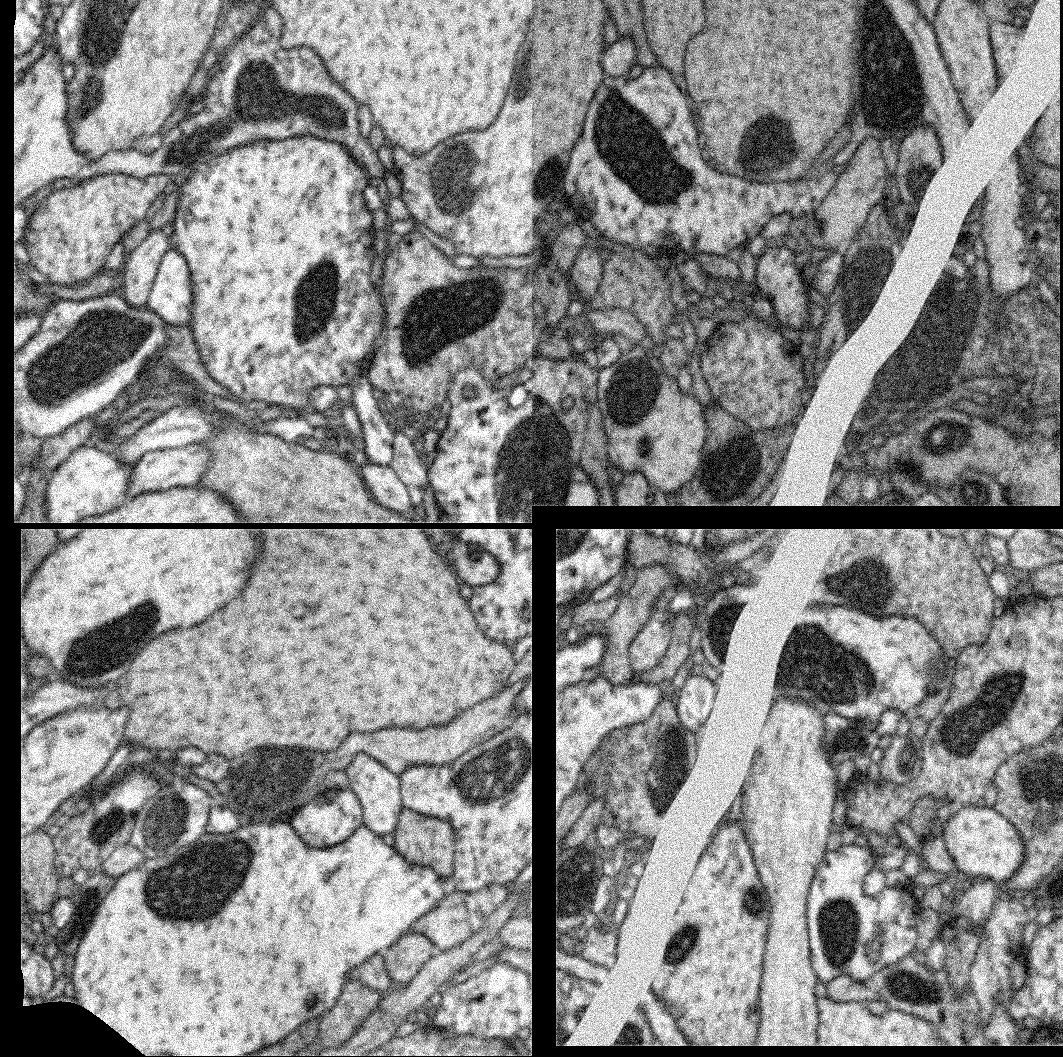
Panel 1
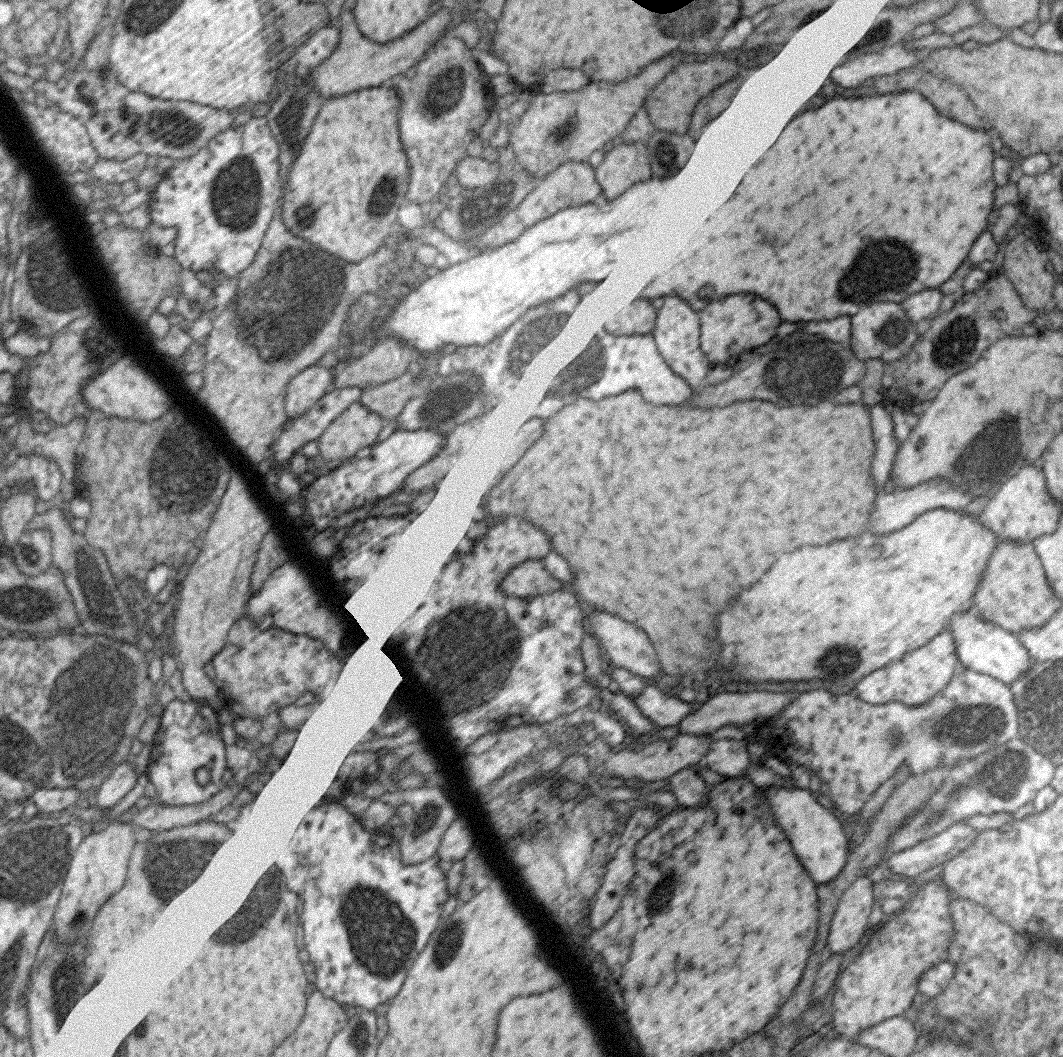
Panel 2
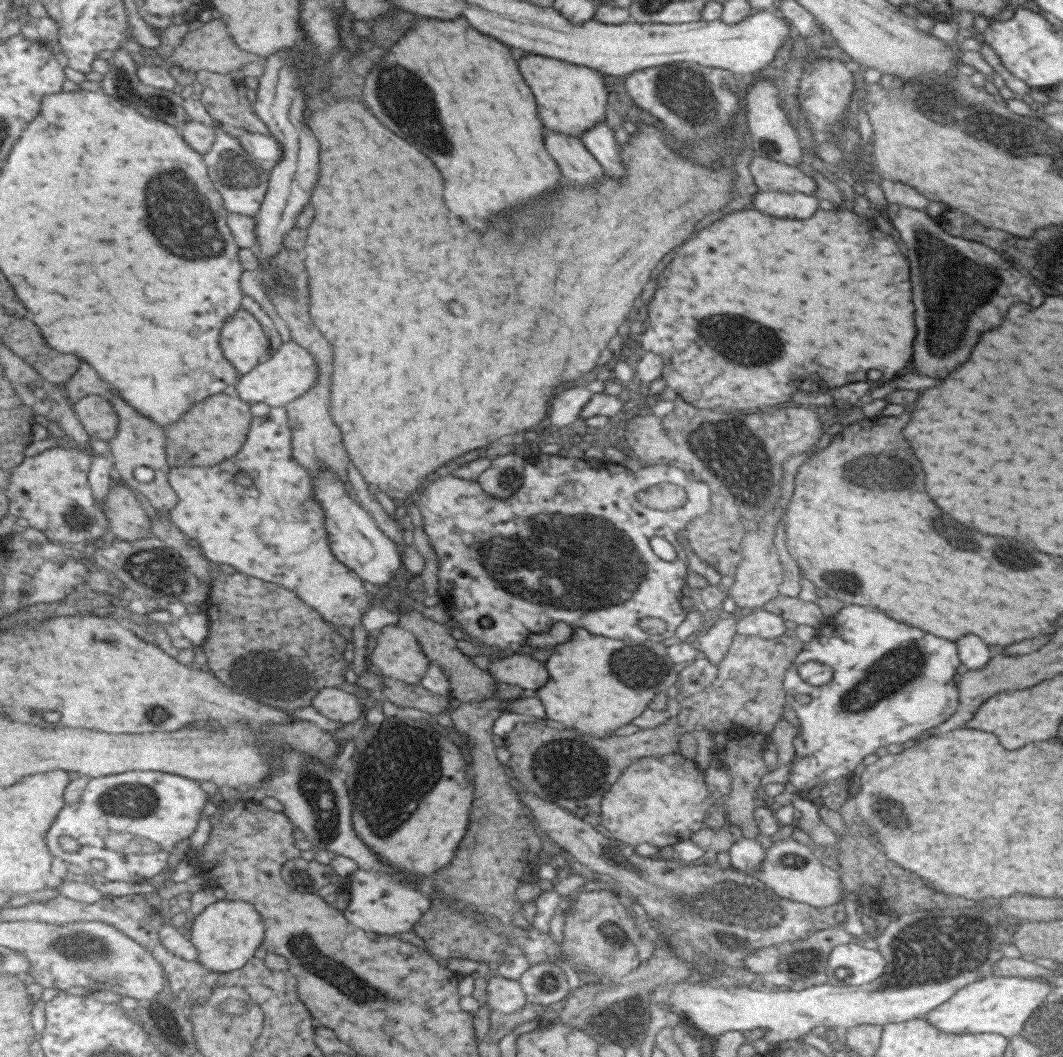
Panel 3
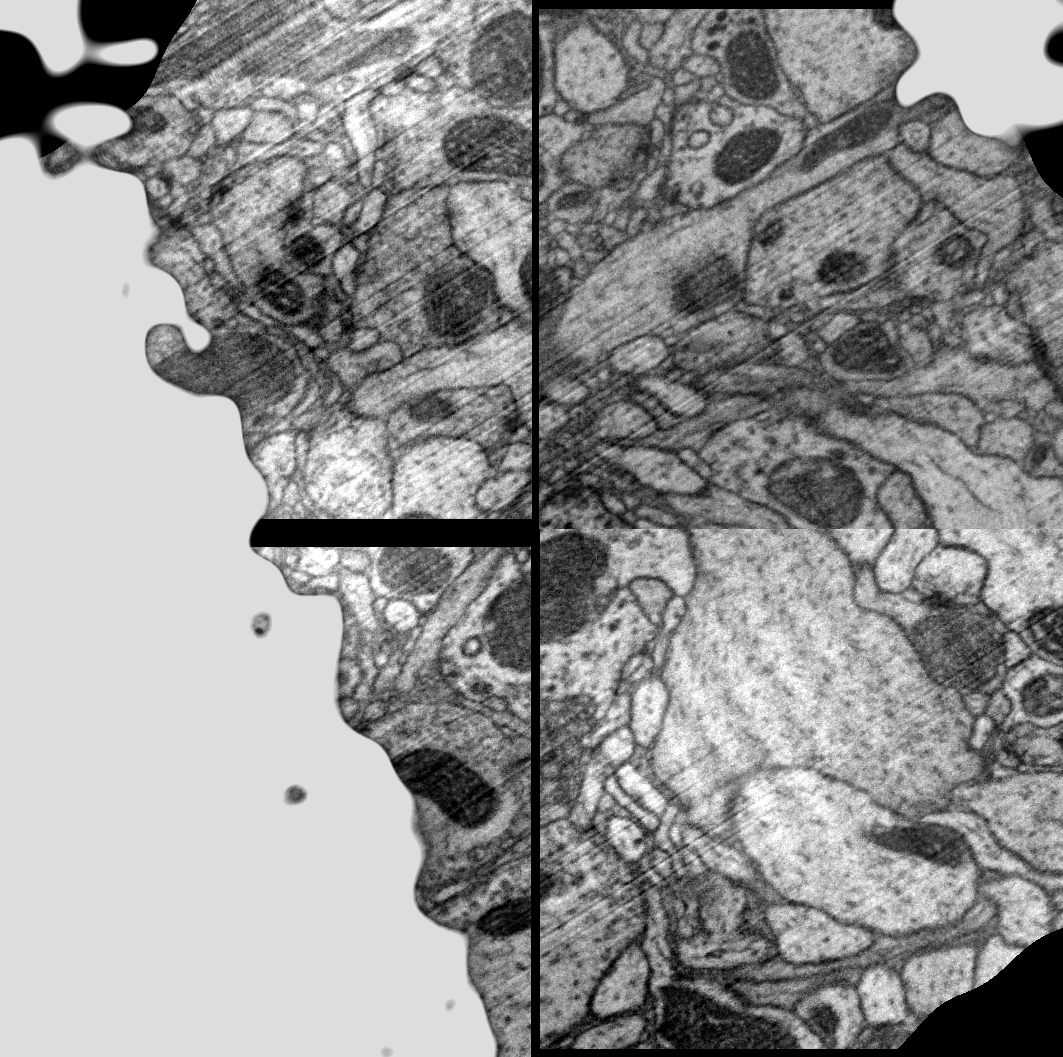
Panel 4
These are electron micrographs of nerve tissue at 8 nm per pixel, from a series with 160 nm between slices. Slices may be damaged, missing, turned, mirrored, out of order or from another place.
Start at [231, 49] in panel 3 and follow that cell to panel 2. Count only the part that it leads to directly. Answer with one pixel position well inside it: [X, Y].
[1023, 267]

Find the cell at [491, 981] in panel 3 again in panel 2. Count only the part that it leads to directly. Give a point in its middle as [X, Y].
[18, 509]

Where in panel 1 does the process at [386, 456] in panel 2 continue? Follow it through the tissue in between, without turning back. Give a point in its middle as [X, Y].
[560, 668]

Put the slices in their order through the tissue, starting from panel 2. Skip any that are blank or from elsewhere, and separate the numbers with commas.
2, 4, 1, 3

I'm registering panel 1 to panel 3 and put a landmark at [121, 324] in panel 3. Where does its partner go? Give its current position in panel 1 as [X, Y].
[312, 940]

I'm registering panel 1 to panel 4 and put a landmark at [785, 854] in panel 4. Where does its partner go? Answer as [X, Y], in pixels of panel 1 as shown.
[190, 511]

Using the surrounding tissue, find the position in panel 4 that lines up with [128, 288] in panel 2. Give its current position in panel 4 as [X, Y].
[613, 161]

